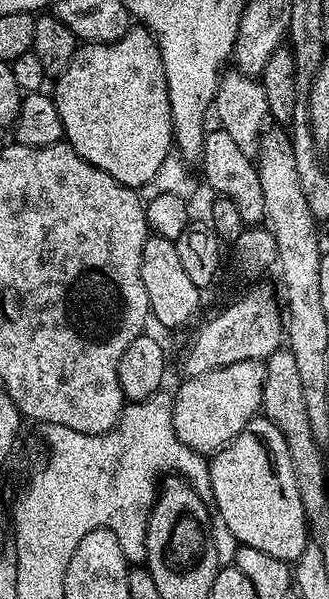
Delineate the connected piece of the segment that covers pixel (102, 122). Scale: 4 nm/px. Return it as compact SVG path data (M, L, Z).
M132 27L130 32L112 44L84 43L76 47L69 66L54 84L53 99L57 114L61 114L66 143L81 158L85 158L85 162L105 170L105 174L109 174L117 182L136 190L157 175L173 148L171 103L159 44L146 28Z

